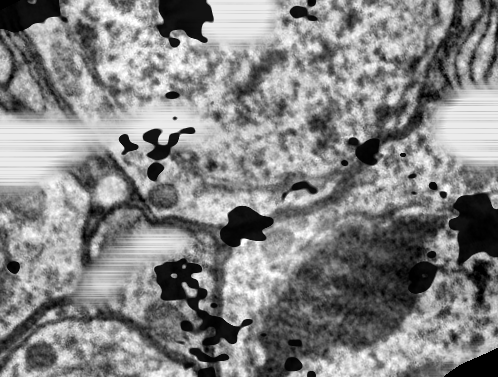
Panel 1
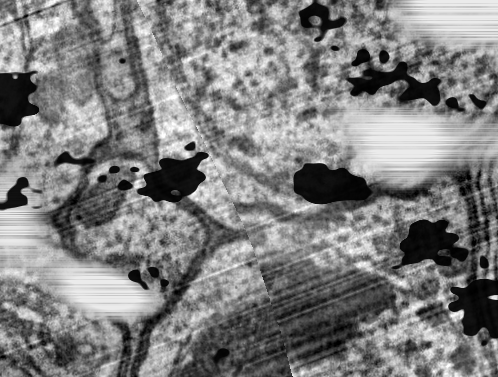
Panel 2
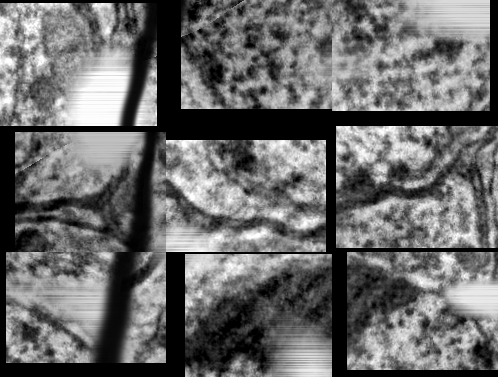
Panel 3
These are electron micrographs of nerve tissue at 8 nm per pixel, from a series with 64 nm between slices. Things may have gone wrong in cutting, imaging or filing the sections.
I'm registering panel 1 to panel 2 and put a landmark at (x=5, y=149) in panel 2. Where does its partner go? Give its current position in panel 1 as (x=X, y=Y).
(x=1, y=253)

